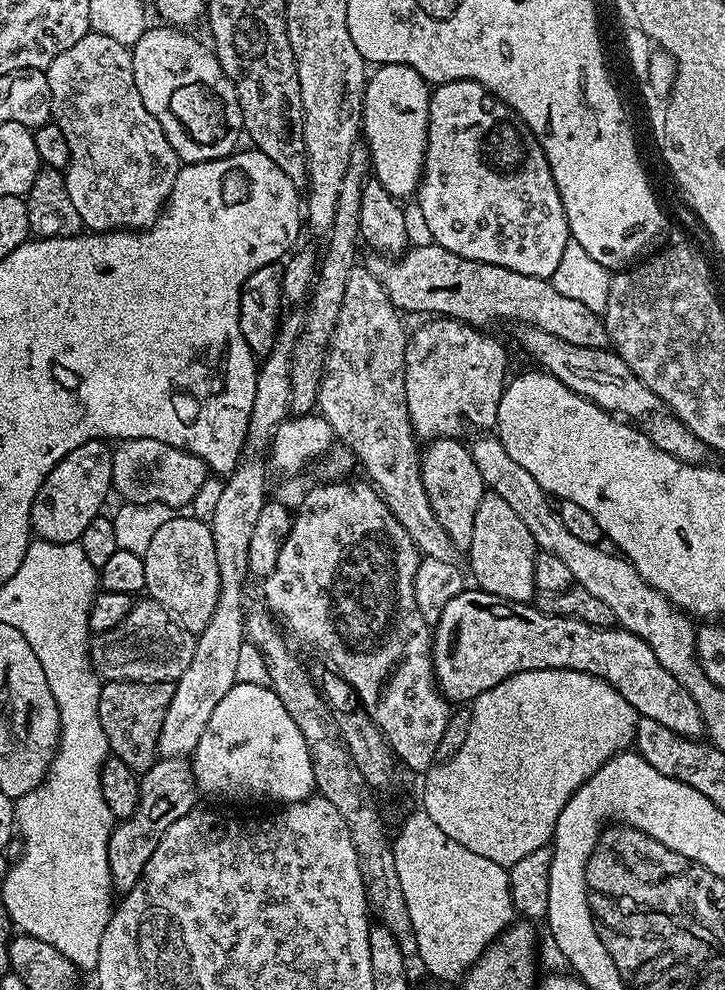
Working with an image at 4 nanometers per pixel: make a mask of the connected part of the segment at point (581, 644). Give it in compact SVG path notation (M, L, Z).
M465 590L459 592L450 602L446 602L446 610L437 618L432 633L432 671L436 674L436 684L445 700L449 702L471 702L486 690L498 686L498 682L506 682L514 674L522 674L530 670L578 670L599 680L605 680L630 706L634 706L637 717L645 716L653 722L662 722L669 733L689 738L700 738L705 735L702 722L702 710L698 710L698 702L690 698L690 694L658 662L654 650L642 642L633 632L613 626L611 628L596 628L574 616L551 616L541 614L531 603L519 604L503 600L489 592Z

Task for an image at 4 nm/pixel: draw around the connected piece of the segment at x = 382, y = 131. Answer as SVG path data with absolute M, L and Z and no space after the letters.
M381 64L367 77L362 107L362 140L372 152L374 178L394 197L417 191L428 141L430 85L405 64Z

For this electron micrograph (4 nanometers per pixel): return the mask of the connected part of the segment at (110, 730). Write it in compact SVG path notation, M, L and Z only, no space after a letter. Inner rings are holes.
M109 680L101 687L98 718L102 722L102 730L106 730L108 751L126 762L132 772L143 774L156 763L162 718L166 718L166 710L170 710L170 698L174 698L175 689L175 683L139 684L125 680Z

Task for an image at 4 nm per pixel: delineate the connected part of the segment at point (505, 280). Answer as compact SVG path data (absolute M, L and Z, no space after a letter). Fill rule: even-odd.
M427 243L417 248L416 245L409 247L399 258L376 254L371 257L372 261L367 261L368 271L376 276L390 302L401 313L432 312L428 314L463 320L473 326L484 326L487 320L501 316L511 322L533 324L538 330L546 330L546 334L554 334L573 346L609 347L603 315L554 290L551 279L518 274L518 270L506 270L506 266L467 260L440 244Z

